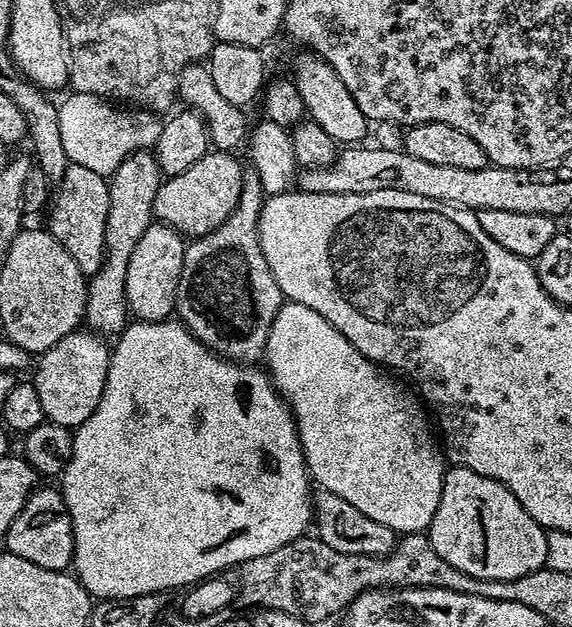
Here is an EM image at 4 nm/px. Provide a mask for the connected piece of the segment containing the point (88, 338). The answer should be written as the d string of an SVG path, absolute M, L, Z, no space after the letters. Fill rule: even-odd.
M77 329L39 356L34 382L47 422L75 429L94 413L94 409L98 409L98 401L102 401L106 389L110 354L109 344L104 343L107 342L101 336L87 329Z

